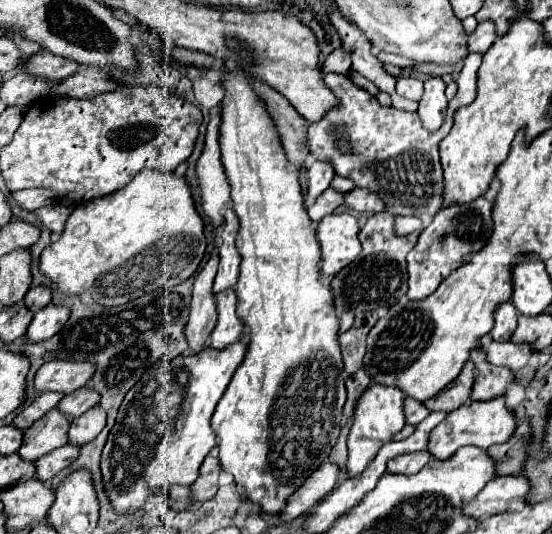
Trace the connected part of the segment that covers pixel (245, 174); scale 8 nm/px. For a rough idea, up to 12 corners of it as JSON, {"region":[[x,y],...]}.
{"region":[[236,62],[220,148],[246,358],[212,416],[262,512],[346,402],[320,246]]}

